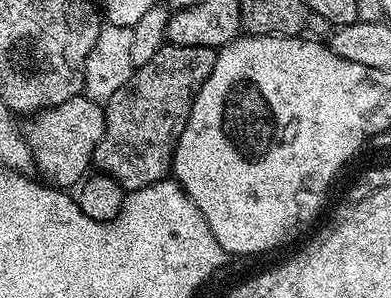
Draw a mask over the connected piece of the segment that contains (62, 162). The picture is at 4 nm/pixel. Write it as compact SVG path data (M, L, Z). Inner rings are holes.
M79 95L51 109L38 110L27 121L30 122L24 125L24 136L34 156L33 168L38 169L37 176L54 187L77 186L87 172L85 169L91 168L94 152L104 135L103 106Z

